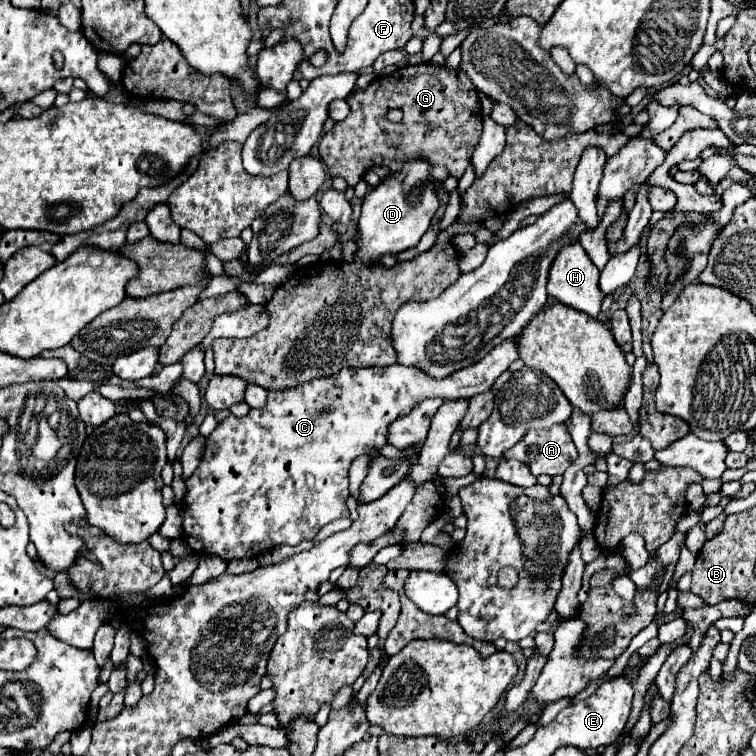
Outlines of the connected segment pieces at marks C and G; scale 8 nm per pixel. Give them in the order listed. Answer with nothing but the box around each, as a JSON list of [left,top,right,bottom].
[[182,338,518,560],[318,62,482,186]]

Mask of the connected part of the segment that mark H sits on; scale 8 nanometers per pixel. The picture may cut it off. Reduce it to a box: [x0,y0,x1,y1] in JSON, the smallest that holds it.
[546,242,604,318]

